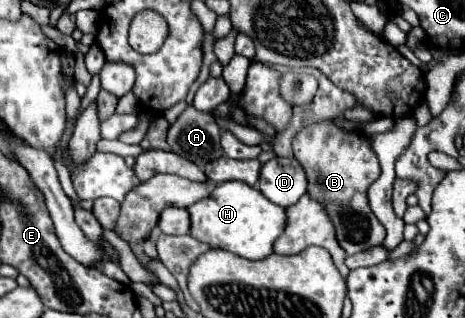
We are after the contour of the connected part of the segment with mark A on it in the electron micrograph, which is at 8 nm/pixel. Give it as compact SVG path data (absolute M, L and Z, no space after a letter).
M187 106L177 122L171 124L167 142L175 154L181 154L197 166L205 166L223 156L219 136L221 128L211 112L199 112Z

